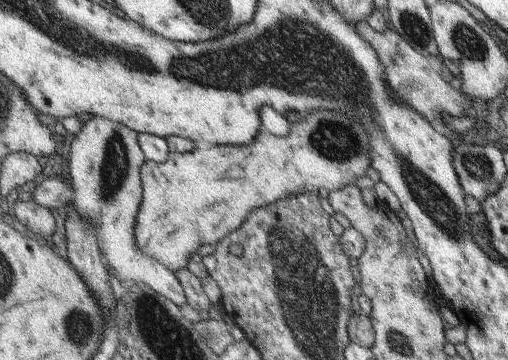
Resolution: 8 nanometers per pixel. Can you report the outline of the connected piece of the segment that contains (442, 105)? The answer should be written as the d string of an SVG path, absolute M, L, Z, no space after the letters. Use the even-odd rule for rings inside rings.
M365 21L355 24L357 33L371 45L373 51L376 51L383 69L385 69L385 87L388 87L391 93L391 101L395 103L405 103L413 111L419 113L427 123L437 123L444 127L443 113L449 117L465 116L465 111L471 109L470 98L461 91L453 91L431 67L425 55L417 52L411 44L405 43L403 39L390 27L383 29L381 33L371 29ZM465 95L465 97L463 97Z

